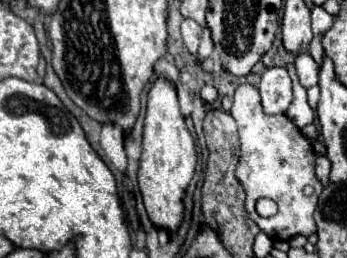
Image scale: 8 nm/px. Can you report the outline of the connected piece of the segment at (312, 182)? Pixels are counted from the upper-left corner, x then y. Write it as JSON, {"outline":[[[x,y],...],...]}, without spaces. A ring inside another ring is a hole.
{"outline":[[[244,83],[238,85],[236,93],[234,93],[234,103],[230,109],[230,115],[234,117],[236,125],[238,125],[238,133],[240,133],[240,161],[236,167],[236,177],[240,181],[240,185],[244,187],[246,193],[246,211],[250,215],[250,219],[260,227],[262,233],[266,233],[270,239],[278,241],[284,239],[288,241],[294,235],[304,235],[310,237],[316,233],[316,223],[314,223],[314,209],[316,209],[316,201],[322,193],[322,183],[318,181],[318,177],[314,175],[314,161],[316,161],[316,153],[312,149],[312,145],[308,143],[308,139],[302,135],[302,131],[286,117],[286,115],[266,115],[262,111],[262,103],[260,103],[260,93],[254,85]],[[260,197],[268,197],[274,199],[278,203],[278,215],[274,217],[260,217],[254,209],[256,201]]]}

